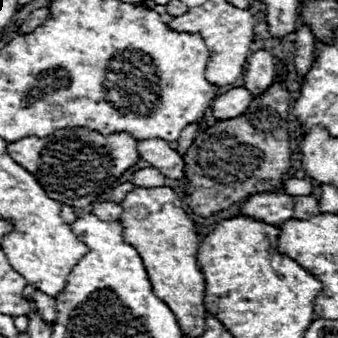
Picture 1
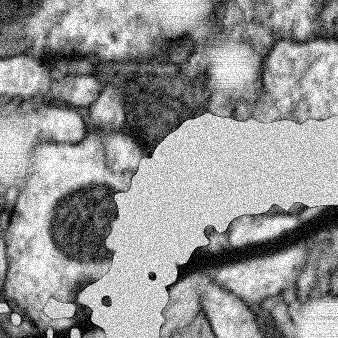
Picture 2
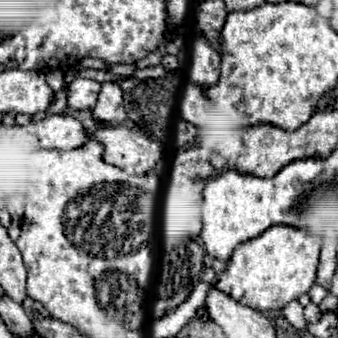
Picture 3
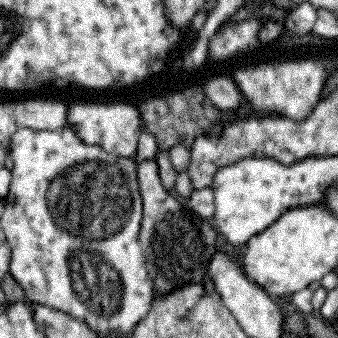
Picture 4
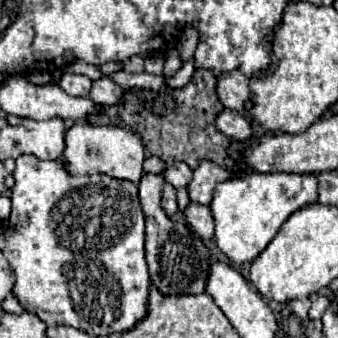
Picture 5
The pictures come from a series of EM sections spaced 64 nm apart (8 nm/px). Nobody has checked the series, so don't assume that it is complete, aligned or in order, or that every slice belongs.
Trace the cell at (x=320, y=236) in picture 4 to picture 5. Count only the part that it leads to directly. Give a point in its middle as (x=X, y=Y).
(x=319, y=243)

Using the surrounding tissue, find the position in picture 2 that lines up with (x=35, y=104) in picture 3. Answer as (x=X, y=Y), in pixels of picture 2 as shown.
(x=39, y=95)

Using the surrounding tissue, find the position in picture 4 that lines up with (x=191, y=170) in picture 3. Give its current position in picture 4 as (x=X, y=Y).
(x=209, y=152)

